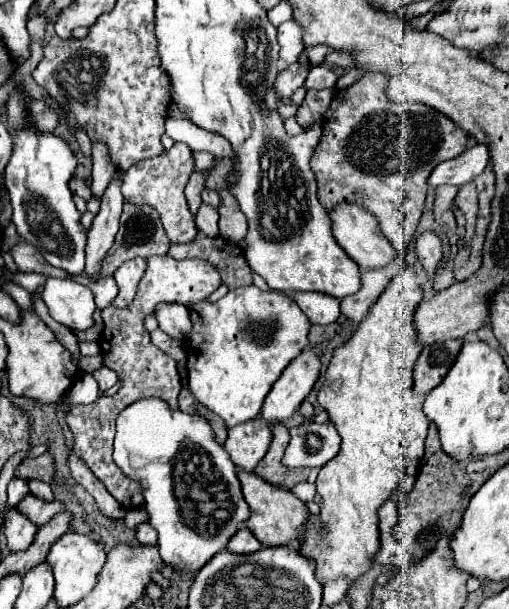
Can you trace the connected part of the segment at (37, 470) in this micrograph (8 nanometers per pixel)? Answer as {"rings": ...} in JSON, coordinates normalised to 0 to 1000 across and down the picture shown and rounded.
{"rings":[[[86,742],[75,752],[51,752],[35,772],[31,772],[35,785],[47,788],[83,788],[90,795],[102,795],[110,785],[110,762],[106,762],[106,749],[98,742]]]}

